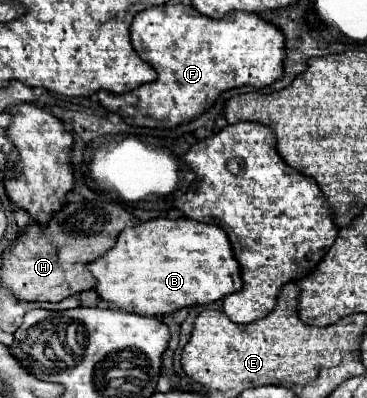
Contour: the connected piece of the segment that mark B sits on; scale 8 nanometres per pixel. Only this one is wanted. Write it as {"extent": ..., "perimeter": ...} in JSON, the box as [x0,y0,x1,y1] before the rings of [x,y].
{"extent":[86,218,242,316],"perimeter":[[[154,218],[124,228],[116,246],[88,262],[86,268],[98,280],[94,290],[104,302],[142,316],[164,316],[184,306],[210,304],[238,292],[242,286],[240,268],[226,232],[190,218]]]}

